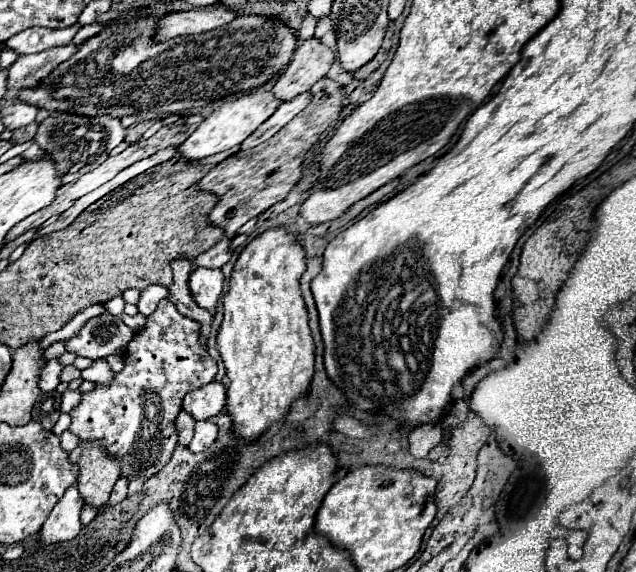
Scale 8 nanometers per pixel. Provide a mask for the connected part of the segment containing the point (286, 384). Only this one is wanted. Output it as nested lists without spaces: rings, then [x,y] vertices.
[[[274,226],[256,236],[234,262],[228,292],[224,296],[224,320],[218,332],[218,350],[230,378],[228,412],[234,420],[234,432],[254,440],[272,424],[284,418],[294,398],[304,394],[314,374],[314,340],[308,326],[308,310],[300,292],[300,276],[306,270],[304,250],[286,226]]]

